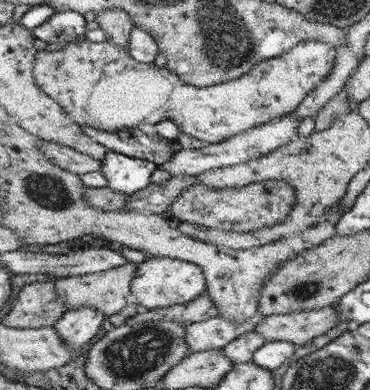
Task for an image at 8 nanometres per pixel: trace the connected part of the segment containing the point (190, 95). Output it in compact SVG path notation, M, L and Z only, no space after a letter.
M91 41L73 42L67 45L65 48L58 51L48 51L41 50L38 53L37 63L35 63L35 81L39 84L49 95L55 98L55 101L63 108L63 111L80 126L89 126L93 129L101 129L101 131L109 131L109 133L117 131L125 131L127 129L133 129L141 127L144 123L149 123L153 125L159 123L160 121L171 120L175 125L177 125L180 133L186 133L191 137L197 138L204 144L219 144L220 142L226 141L227 139L235 136L243 131L259 127L260 125L266 124L272 119L283 117L288 113L295 111L295 108L309 95L310 91L313 91L333 70L333 63L335 63L335 54L336 48L325 43L317 41L305 41L299 43L295 48L286 53L285 56L279 58L273 58L266 61L263 61L262 64L259 64L257 68L251 69L246 75L227 81L221 85L210 85L210 86L195 86L194 84L187 83L183 81L181 77L166 68L159 69L155 67L154 63L147 64L142 62L137 62L134 58L130 57L130 54L127 50L111 44L111 42L103 43L91 43Z

